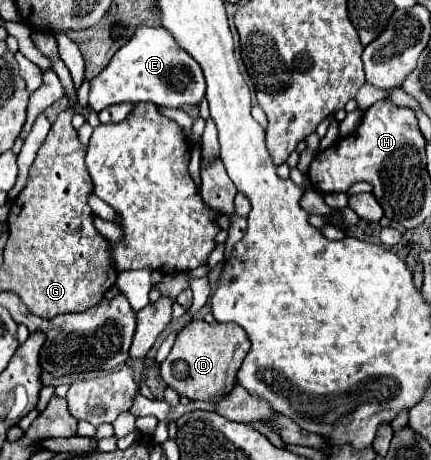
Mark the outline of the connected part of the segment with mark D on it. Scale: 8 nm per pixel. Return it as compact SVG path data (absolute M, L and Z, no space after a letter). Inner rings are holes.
M192 319L176 335L176 341L174 341L174 347L172 347L170 355L160 365L160 377L178 395L186 395L192 401L210 401L210 403L214 401L216 403L236 383L236 373L238 373L248 349L250 349L250 341L248 341L246 333L240 329L240 325L234 325L234 323L206 323L206 321Z

